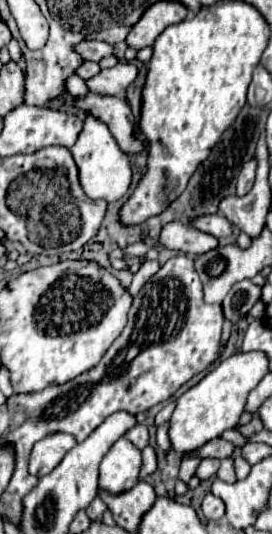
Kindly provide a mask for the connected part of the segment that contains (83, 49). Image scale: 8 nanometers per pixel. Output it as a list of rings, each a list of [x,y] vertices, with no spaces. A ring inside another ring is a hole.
[[[80,41],[78,45],[74,45],[76,53],[82,57],[82,59],[88,59],[88,61],[100,61],[102,57],[108,57],[112,55],[112,45],[104,43],[104,41]]]

